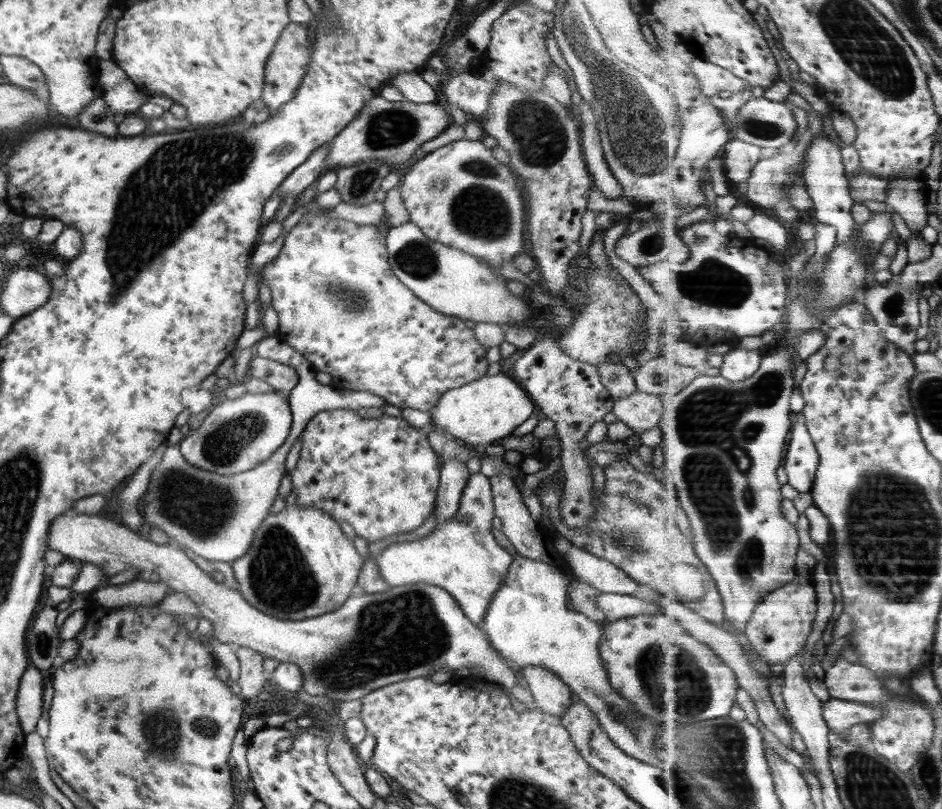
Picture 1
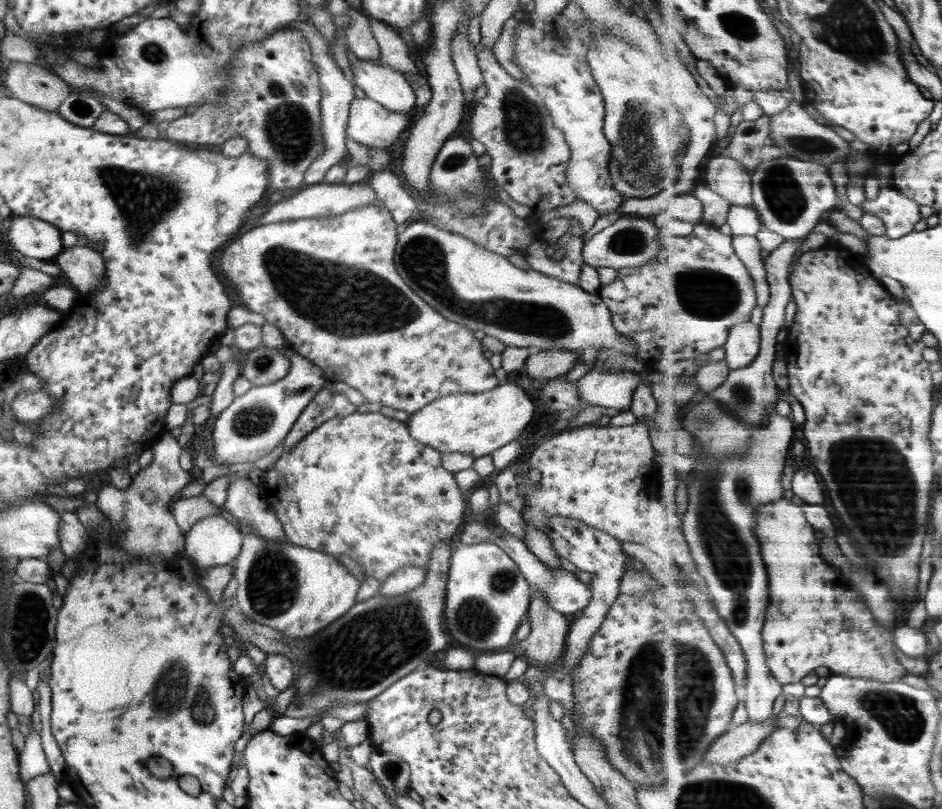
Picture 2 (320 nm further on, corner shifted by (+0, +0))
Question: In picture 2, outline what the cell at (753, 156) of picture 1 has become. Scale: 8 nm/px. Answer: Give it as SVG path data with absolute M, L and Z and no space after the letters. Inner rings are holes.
M714 156L709 158L710 166L704 167L705 183L711 190L728 198L736 205L753 205L753 174L744 163L730 156ZM710 168L710 170L706 170Z

